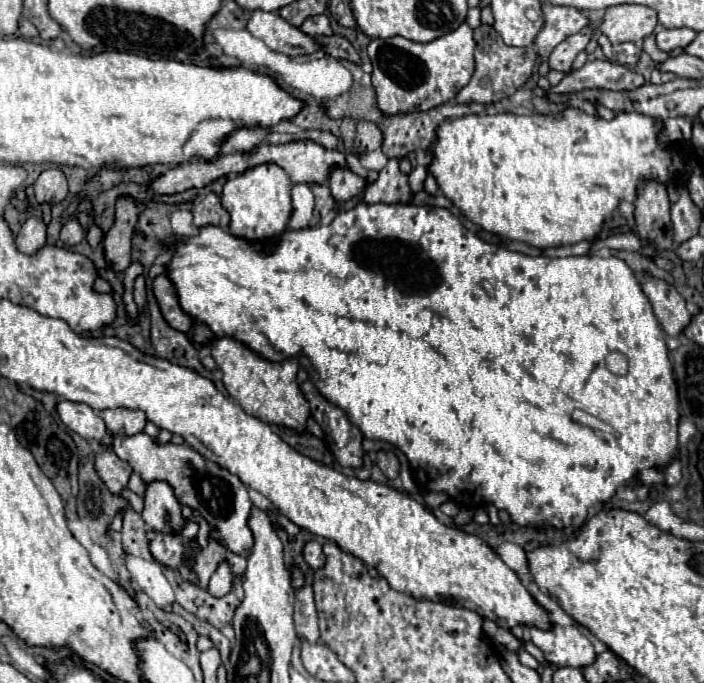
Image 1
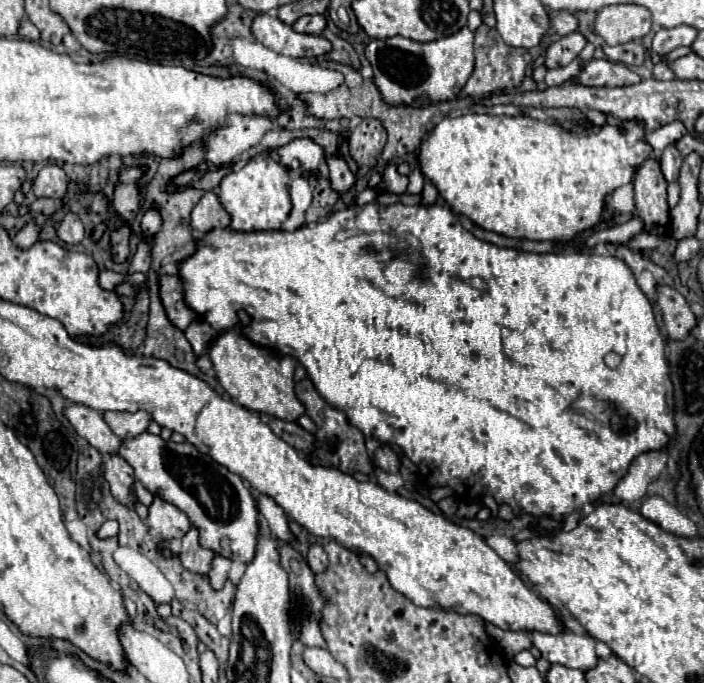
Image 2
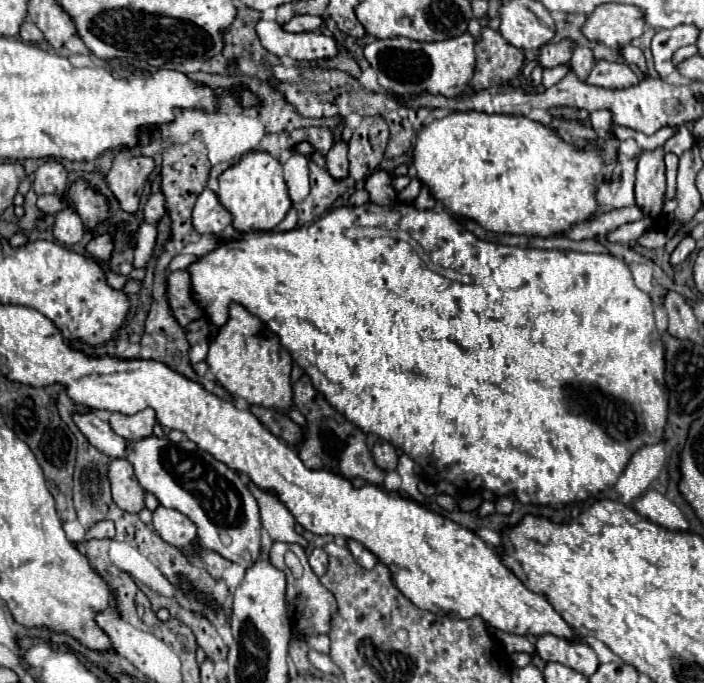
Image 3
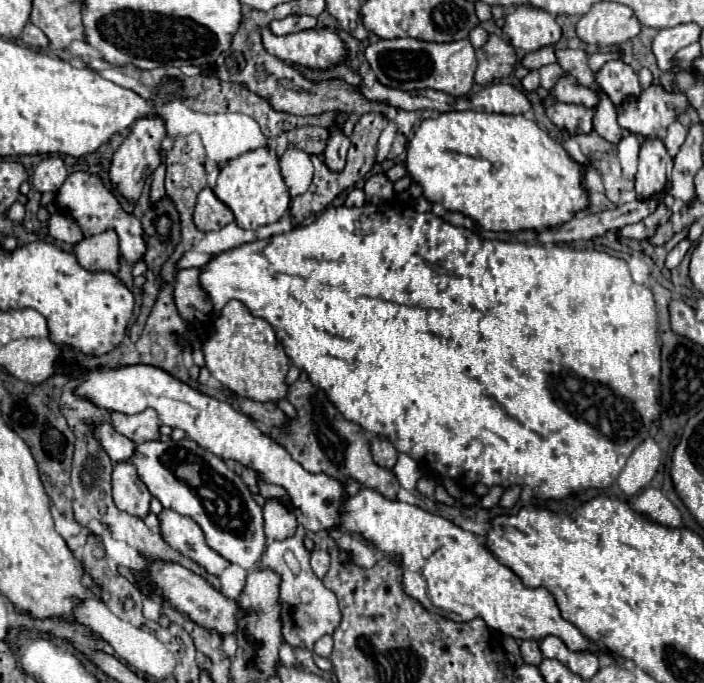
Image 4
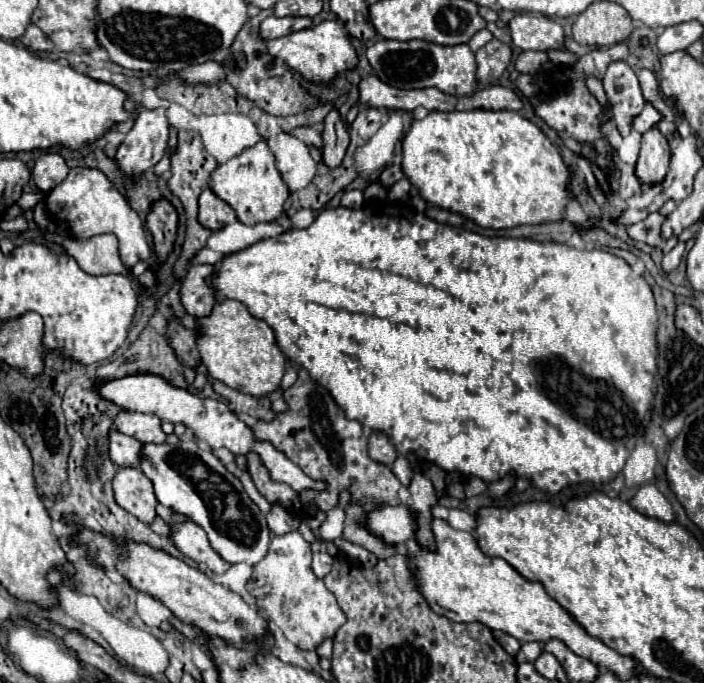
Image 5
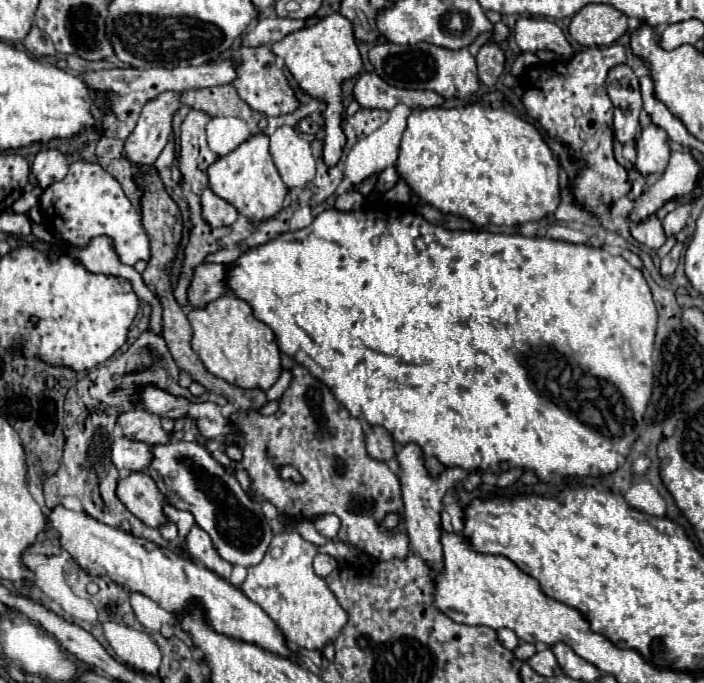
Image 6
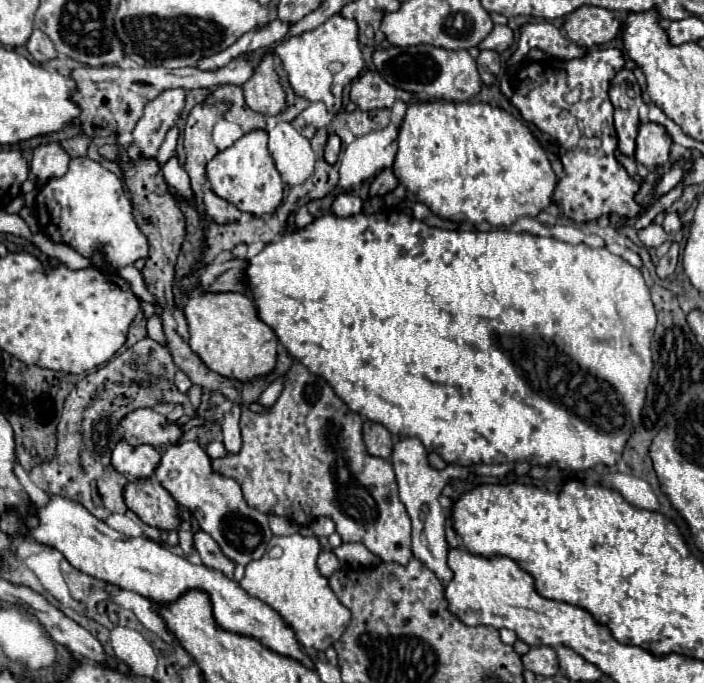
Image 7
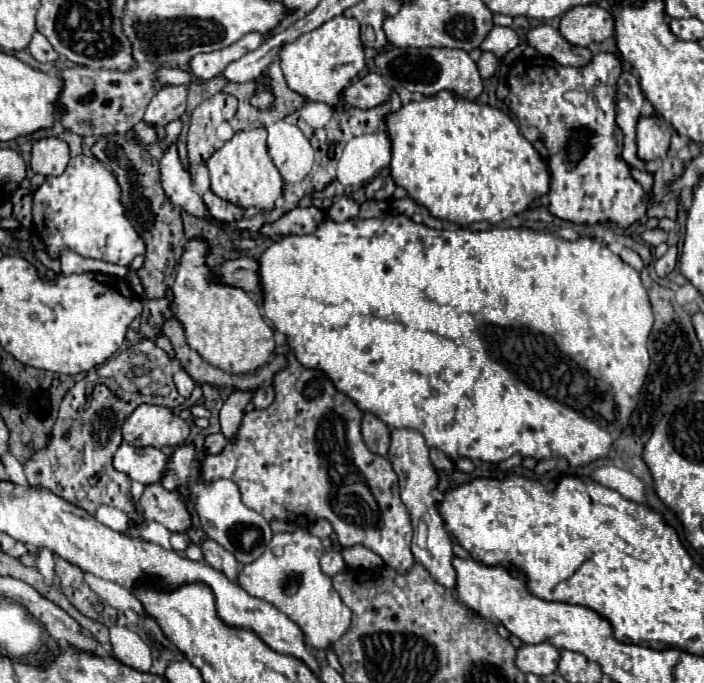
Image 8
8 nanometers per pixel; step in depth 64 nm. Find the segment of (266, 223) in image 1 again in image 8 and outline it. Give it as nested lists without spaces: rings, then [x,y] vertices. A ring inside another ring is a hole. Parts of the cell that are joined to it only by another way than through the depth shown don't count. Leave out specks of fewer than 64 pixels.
[[[252,128],[252,130],[238,132],[220,150],[216,150],[206,164],[210,170],[212,192],[216,196],[220,196],[222,200],[228,200],[236,206],[268,212],[274,208],[276,200],[282,196],[284,182],[282,182],[280,172],[276,170],[272,158],[268,156],[264,128]]]

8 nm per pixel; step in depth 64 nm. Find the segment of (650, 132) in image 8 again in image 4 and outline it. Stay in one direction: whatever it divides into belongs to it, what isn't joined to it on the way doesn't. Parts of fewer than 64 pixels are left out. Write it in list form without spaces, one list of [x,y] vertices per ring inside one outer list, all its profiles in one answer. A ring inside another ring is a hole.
[[[646,138],[636,172],[636,198],[652,198],[652,194],[664,190],[668,160],[670,156],[660,138]]]

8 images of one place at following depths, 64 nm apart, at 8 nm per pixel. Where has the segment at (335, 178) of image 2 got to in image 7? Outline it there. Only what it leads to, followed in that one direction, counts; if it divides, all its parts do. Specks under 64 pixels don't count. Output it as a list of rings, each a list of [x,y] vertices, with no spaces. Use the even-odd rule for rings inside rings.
[[[334,14],[332,18],[328,18],[328,22],[310,32],[286,38],[274,48],[274,54],[280,56],[294,92],[310,102],[324,102],[328,112],[334,114],[342,110],[344,86],[358,78],[364,68],[358,44],[358,26],[354,20],[348,20],[340,14]],[[330,134],[328,144],[326,144],[326,150],[324,150],[324,160],[326,160],[328,164],[336,164],[338,154],[340,154],[340,146],[342,146],[340,138],[336,138],[336,134]]]

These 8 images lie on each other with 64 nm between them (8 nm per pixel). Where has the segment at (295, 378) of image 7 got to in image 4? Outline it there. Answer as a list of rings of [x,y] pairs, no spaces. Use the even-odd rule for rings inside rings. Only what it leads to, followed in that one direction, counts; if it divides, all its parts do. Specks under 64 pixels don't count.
[[[300,374],[300,378],[290,386],[288,400],[290,400],[290,404],[294,404],[298,418],[288,424],[288,430],[286,430],[288,436],[284,436],[284,428],[282,430],[274,428],[272,432],[274,432],[274,438],[292,454],[292,458],[296,462],[302,464],[304,470],[308,470],[312,474],[324,472],[340,482],[358,480],[362,486],[374,488],[390,500],[396,498],[396,492],[400,486],[398,486],[398,482],[394,482],[394,476],[390,470],[380,468],[372,460],[364,430],[358,424],[346,420],[336,410],[336,406],[326,398],[324,390],[312,386],[312,382],[306,374]],[[258,482],[258,486],[260,486],[260,494],[262,494],[264,498],[284,498],[284,496],[286,496],[284,488],[280,488],[280,486],[264,484],[264,482]]]

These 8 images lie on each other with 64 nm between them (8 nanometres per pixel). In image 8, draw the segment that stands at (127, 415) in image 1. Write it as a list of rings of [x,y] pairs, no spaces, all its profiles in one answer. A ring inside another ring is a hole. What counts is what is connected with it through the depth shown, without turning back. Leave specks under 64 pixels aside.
[[[138,406],[124,422],[122,436],[130,446],[180,446],[190,434],[190,426],[172,410],[162,406]]]

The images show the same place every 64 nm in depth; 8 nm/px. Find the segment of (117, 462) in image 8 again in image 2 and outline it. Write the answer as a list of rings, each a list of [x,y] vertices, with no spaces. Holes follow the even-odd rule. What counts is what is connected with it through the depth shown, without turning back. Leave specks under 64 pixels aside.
[[[66,402],[64,404],[64,416],[74,426],[74,430],[86,438],[100,454],[114,454],[120,446],[120,438],[112,434],[108,424],[104,422],[102,414],[98,410],[92,410],[84,404]]]

